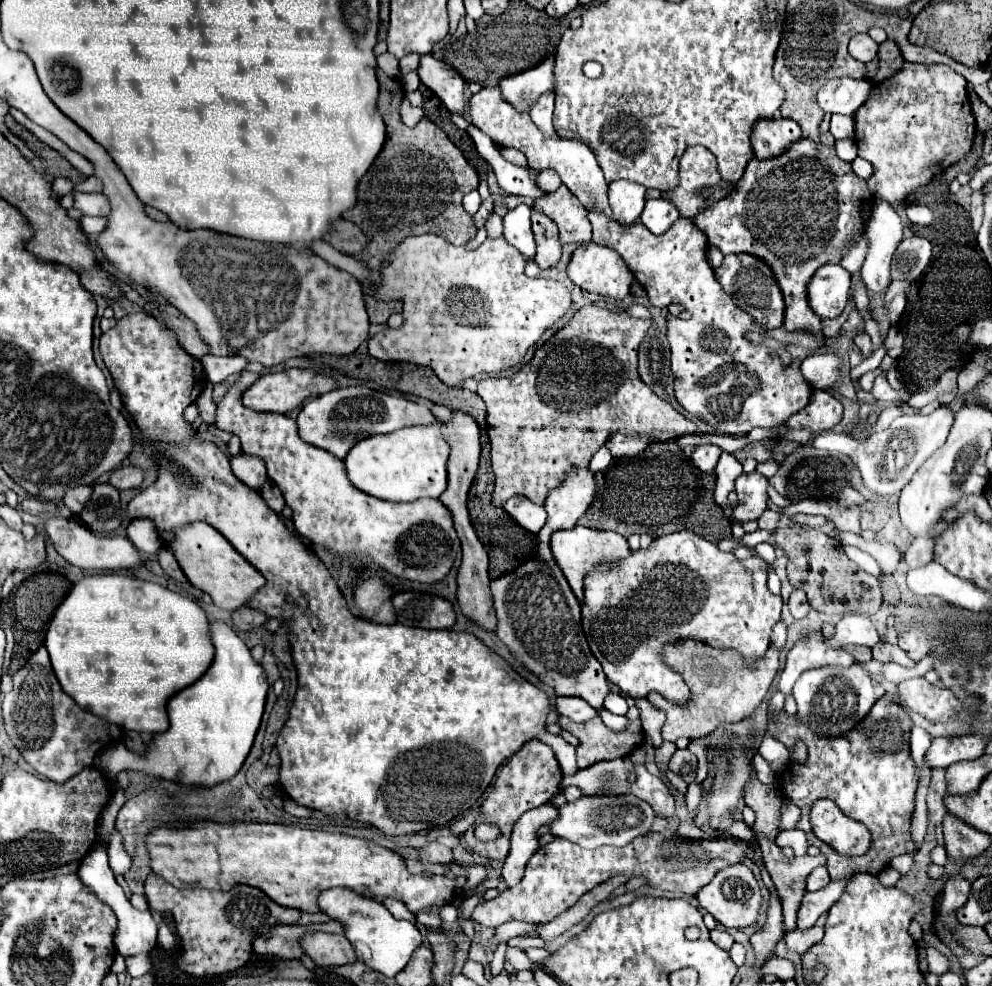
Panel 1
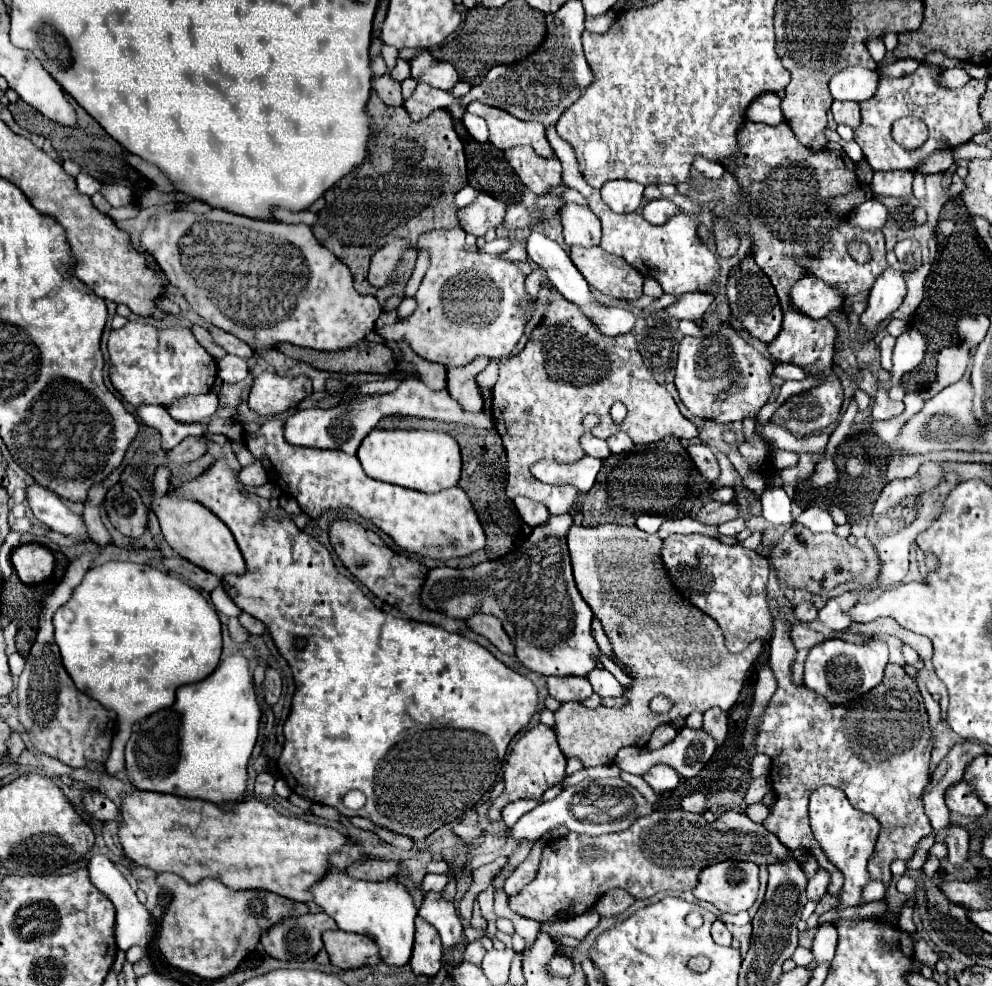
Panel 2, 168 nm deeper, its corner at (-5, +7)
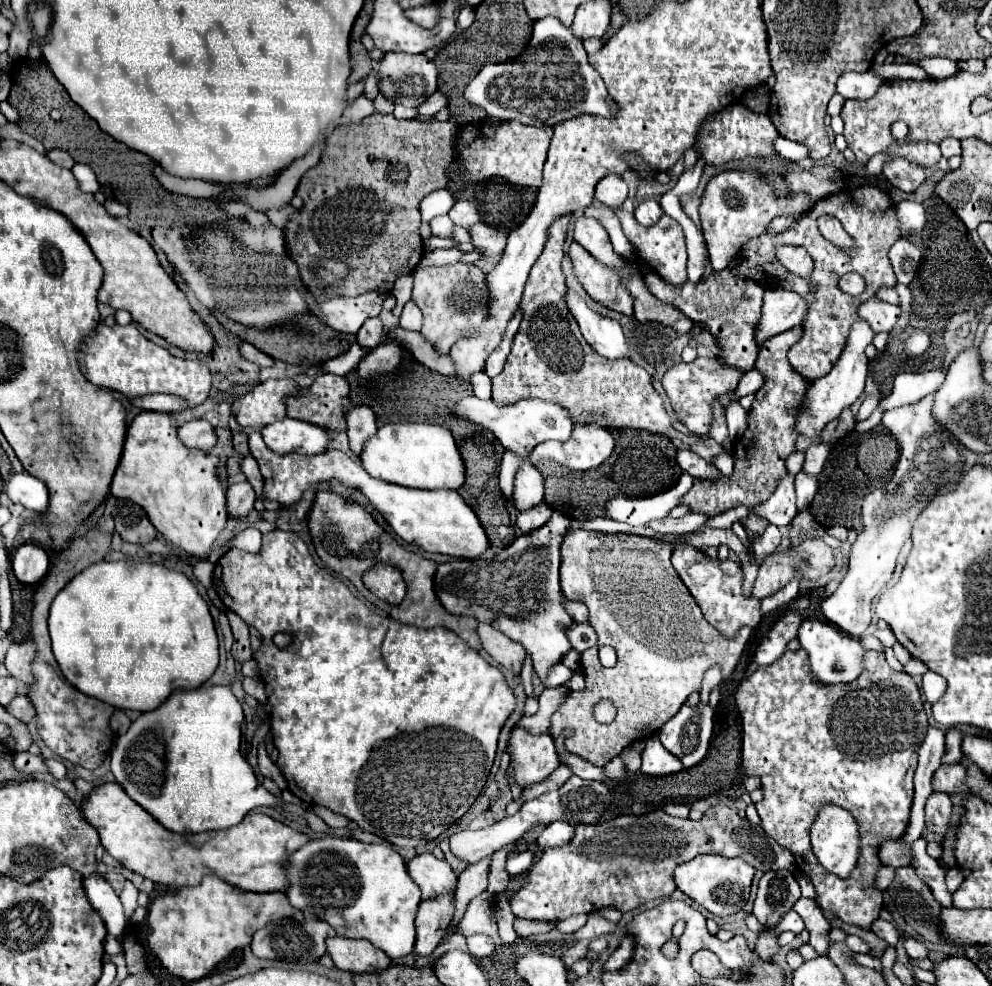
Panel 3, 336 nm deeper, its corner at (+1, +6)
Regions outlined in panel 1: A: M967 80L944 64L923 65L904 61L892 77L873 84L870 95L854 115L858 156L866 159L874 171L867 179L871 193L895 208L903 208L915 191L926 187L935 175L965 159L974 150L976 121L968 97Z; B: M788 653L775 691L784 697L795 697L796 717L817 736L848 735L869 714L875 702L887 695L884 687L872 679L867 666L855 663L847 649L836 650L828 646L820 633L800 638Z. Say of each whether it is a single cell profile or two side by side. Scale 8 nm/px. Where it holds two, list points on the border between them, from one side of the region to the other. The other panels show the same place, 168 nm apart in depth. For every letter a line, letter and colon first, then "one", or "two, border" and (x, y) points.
A: one
B: two, border (854, 662), (848, 666), (825, 665), (806, 670), (794, 683), (791, 691), (792, 694)

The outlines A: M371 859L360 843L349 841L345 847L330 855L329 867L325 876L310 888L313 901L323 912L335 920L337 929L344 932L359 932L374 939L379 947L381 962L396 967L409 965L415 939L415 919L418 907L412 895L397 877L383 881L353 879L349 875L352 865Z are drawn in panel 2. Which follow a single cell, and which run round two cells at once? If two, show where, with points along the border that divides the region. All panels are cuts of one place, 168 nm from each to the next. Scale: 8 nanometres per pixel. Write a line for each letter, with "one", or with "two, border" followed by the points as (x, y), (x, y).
A: one

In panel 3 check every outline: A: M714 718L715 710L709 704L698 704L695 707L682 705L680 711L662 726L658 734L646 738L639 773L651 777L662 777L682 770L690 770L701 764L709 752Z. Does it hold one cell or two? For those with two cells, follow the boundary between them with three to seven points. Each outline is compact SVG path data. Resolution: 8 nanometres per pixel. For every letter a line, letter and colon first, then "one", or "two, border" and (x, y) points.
A: two, border (657, 734), (659, 742), (678, 759), (683, 769)

